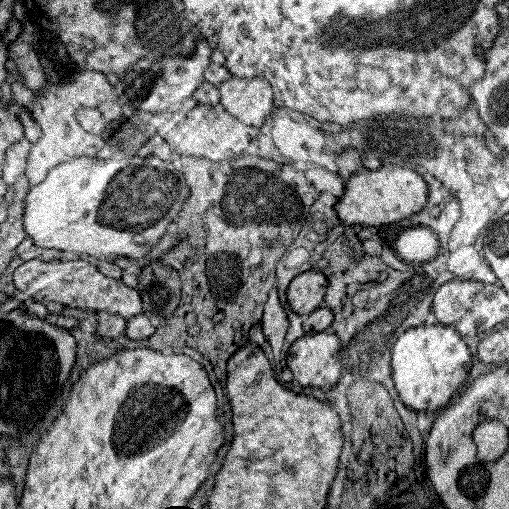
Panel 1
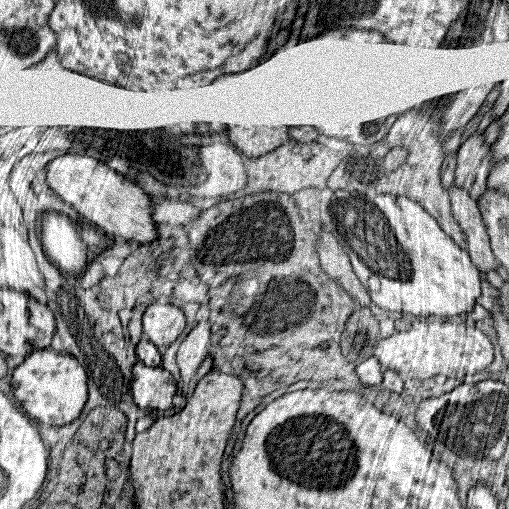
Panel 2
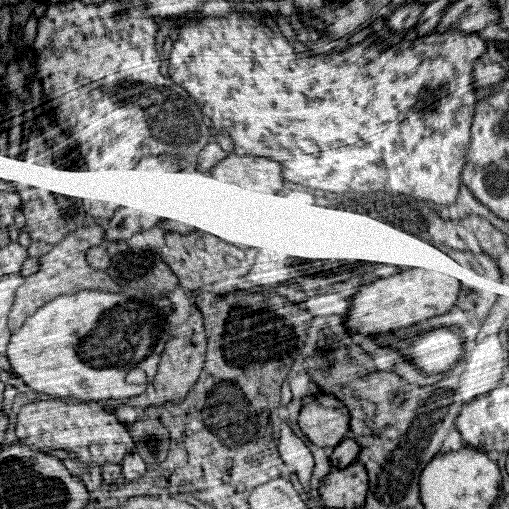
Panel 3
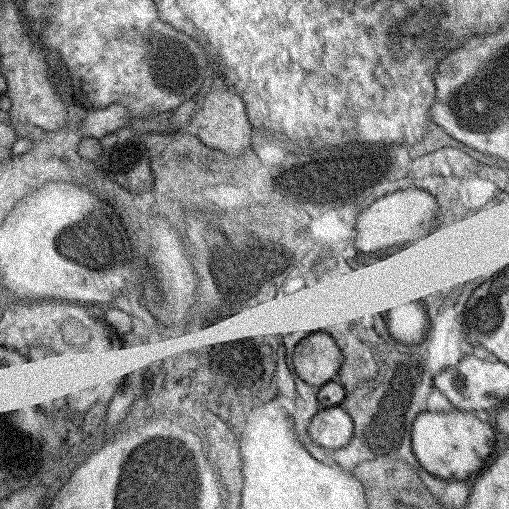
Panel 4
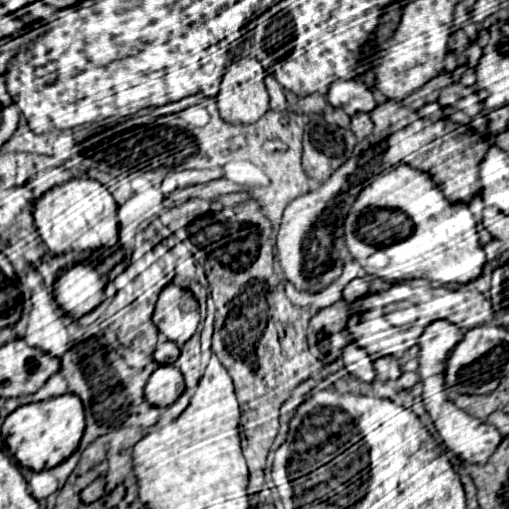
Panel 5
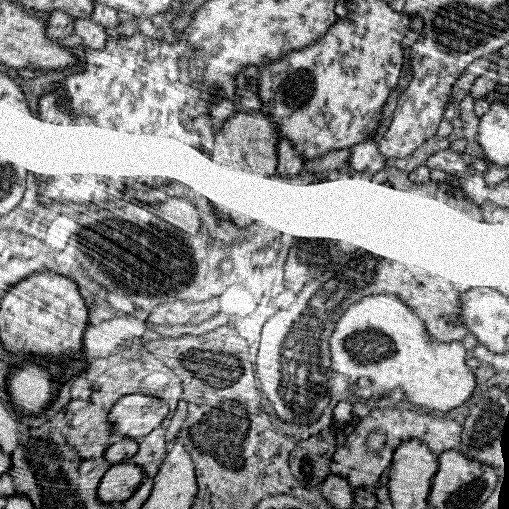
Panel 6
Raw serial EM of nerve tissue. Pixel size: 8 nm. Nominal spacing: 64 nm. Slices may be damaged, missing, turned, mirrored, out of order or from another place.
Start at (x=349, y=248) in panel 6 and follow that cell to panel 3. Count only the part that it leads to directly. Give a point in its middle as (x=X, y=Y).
(x=97, y=256)

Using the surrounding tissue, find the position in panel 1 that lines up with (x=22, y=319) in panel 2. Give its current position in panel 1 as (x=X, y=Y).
(x=465, y=304)

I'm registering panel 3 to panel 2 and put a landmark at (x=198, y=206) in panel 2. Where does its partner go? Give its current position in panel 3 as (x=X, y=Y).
(x=301, y=293)

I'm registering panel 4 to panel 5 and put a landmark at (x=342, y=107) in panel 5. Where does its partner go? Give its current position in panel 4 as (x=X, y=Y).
(x=107, y=131)

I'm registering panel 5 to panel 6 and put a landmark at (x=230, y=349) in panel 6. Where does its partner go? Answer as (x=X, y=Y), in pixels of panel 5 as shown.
(x=244, y=226)

